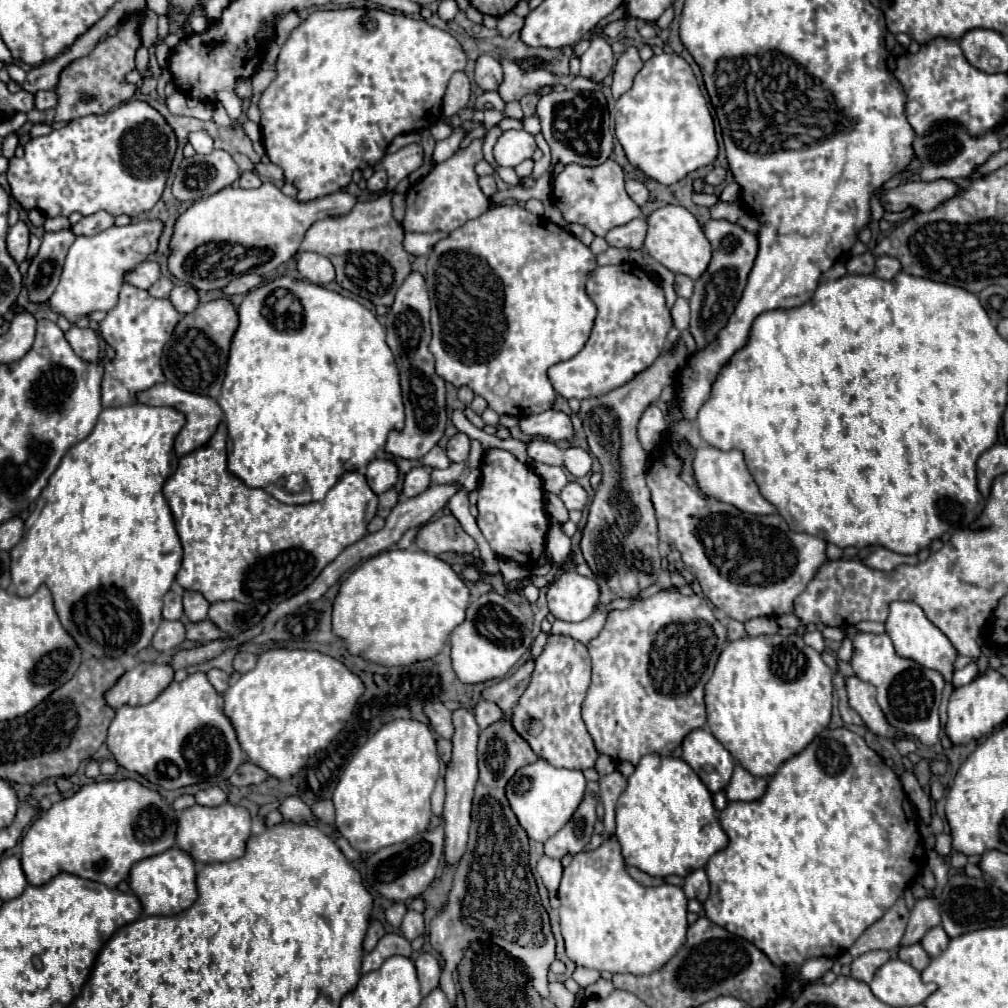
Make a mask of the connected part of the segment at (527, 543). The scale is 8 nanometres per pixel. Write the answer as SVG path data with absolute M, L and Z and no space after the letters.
M503 449L487 451L481 471L483 481L477 501L477 525L483 537L497 557L517 561L525 569L533 569L545 553L545 535L549 529L541 477L531 469L531 465L517 461L509 451Z

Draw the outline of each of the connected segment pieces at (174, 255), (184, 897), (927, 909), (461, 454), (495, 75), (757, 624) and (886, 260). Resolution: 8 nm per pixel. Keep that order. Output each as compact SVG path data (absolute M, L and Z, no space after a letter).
M267 181L259 189L225 187L179 215L171 239L173 251L169 255L169 271L175 279L203 291L223 289L235 275L267 275L297 253L305 231L315 221L327 215L345 215L355 201L357 199L345 191L299 201L283 195L279 187Z
M173 845L165 853L147 857L145 861L139 861L137 865L133 865L129 883L133 893L137 893L137 897L141 899L147 915L177 915L189 909L197 899L195 875L197 871L195 871L193 857L181 851L177 845Z
M931 897L919 899L911 911L911 917L909 917L909 923L907 923L907 929L905 929L905 935L899 943L899 947L919 943L923 939L923 935L931 927L937 927L939 923L941 923L941 917L939 917L939 909L937 909L937 901Z
M457 433L455 437L449 439L447 443L447 457L453 463L463 463L469 457L469 449L471 449L471 441L465 433Z
M479 55L475 61L475 83L483 91L497 91L503 81L501 63L489 55Z
M757 617L757 619L749 619L745 623L745 631L751 637L755 637L755 635L773 635L773 633L779 631L779 625L773 617Z
M889 255L877 257L877 263L875 263L875 275L877 277L893 279L899 271L901 271L901 263L895 257L889 257Z

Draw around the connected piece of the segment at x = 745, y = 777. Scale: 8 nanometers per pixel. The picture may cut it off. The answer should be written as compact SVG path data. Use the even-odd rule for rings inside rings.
M737 765L725 795L729 801L755 801L765 793L765 789L767 789L767 779L753 777L749 771Z

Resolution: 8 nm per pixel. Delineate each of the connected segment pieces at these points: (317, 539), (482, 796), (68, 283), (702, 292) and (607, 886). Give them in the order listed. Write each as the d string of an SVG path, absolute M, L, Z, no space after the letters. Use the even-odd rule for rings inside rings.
M219 425L211 441L181 457L177 471L167 479L163 495L173 511L175 529L183 545L183 565L177 573L177 583L185 591L201 593L209 603L241 601L245 605L267 603L279 605L309 587L315 577L349 545L367 535L367 525L377 513L377 495L371 491L365 475L349 471L327 493L321 503L287 505L271 497L265 489L251 489L233 473L227 471L227 427Z
M533 661L521 665L511 677L481 691L481 699L501 705L505 721L485 729L479 745L479 781L471 811L471 831L467 851L457 863L453 887L449 893L447 909L431 919L431 945L447 961L443 969L443 981L449 983L451 973L461 961L465 945L479 939L489 939L501 945L507 953L521 959L527 965L533 987L539 995L547 997L547 973L555 961L555 937L551 933L549 915L541 903L535 877L529 867L529 839L519 825L515 813L505 797L505 787L517 769L535 763L537 755L525 745L523 737L513 733L509 723L511 709L525 691L533 673Z
M141 219L137 223L129 223L123 227L113 225L91 237L83 237L83 235L77 237L75 243L69 247L61 281L55 293L51 295L51 307L57 313L65 315L71 323L93 311L113 309L119 299L119 289L125 283L125 273L135 269L151 253L157 251L161 233L163 233L161 221ZM133 245L141 245L141 251L135 251Z
M709 219L703 225L703 231L711 241L713 259L711 259L707 271L697 279L697 287L691 297L691 327L689 327L689 331L697 341L697 349L703 349L705 345L709 345L717 337L719 329L733 315L733 309L735 309L737 301L741 299L747 275L749 275L753 261L757 257L757 251L759 251L757 233L745 231L737 223L729 223L725 219Z
M607 839L589 853L577 853L569 867L563 871L559 885L559 917L561 933L565 939L567 957L581 967L609 971L609 973L633 973L649 975L661 969L685 943L687 935L687 897L681 887L663 883L659 887L643 887L625 871L621 859L621 845L617 839Z

